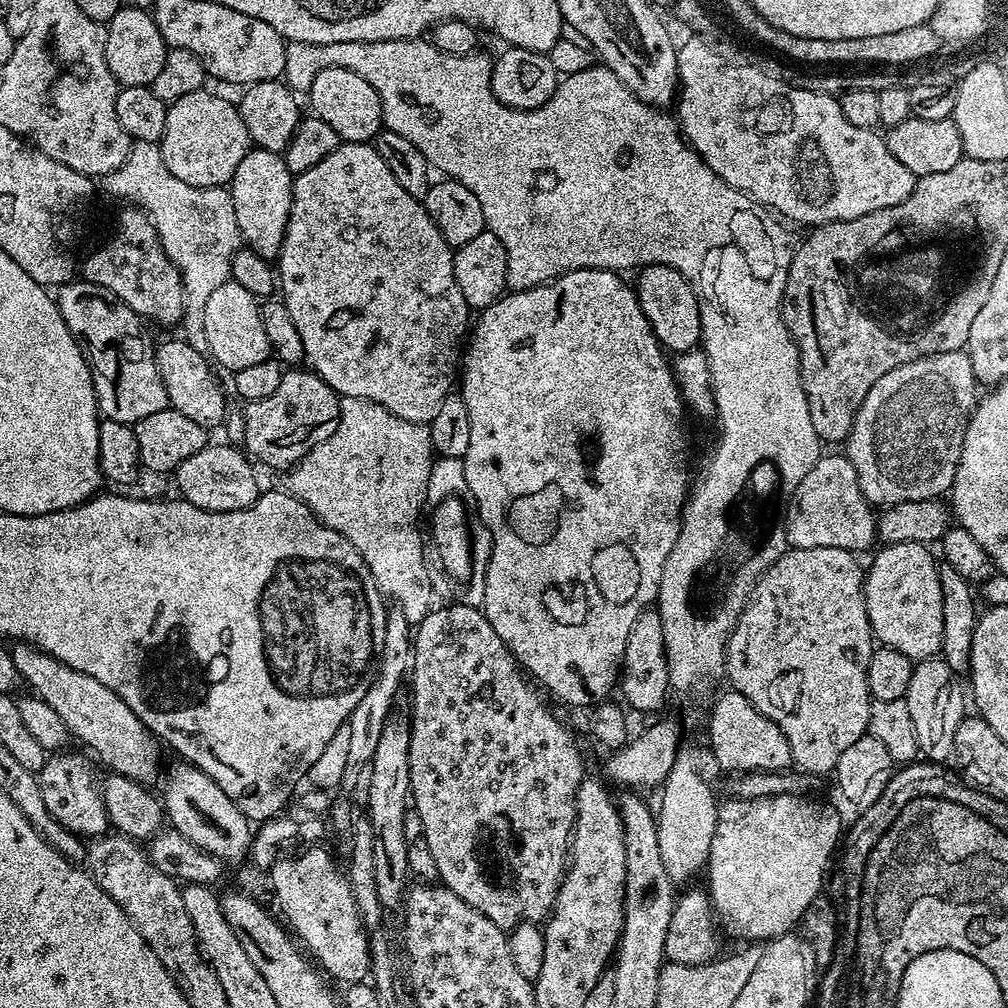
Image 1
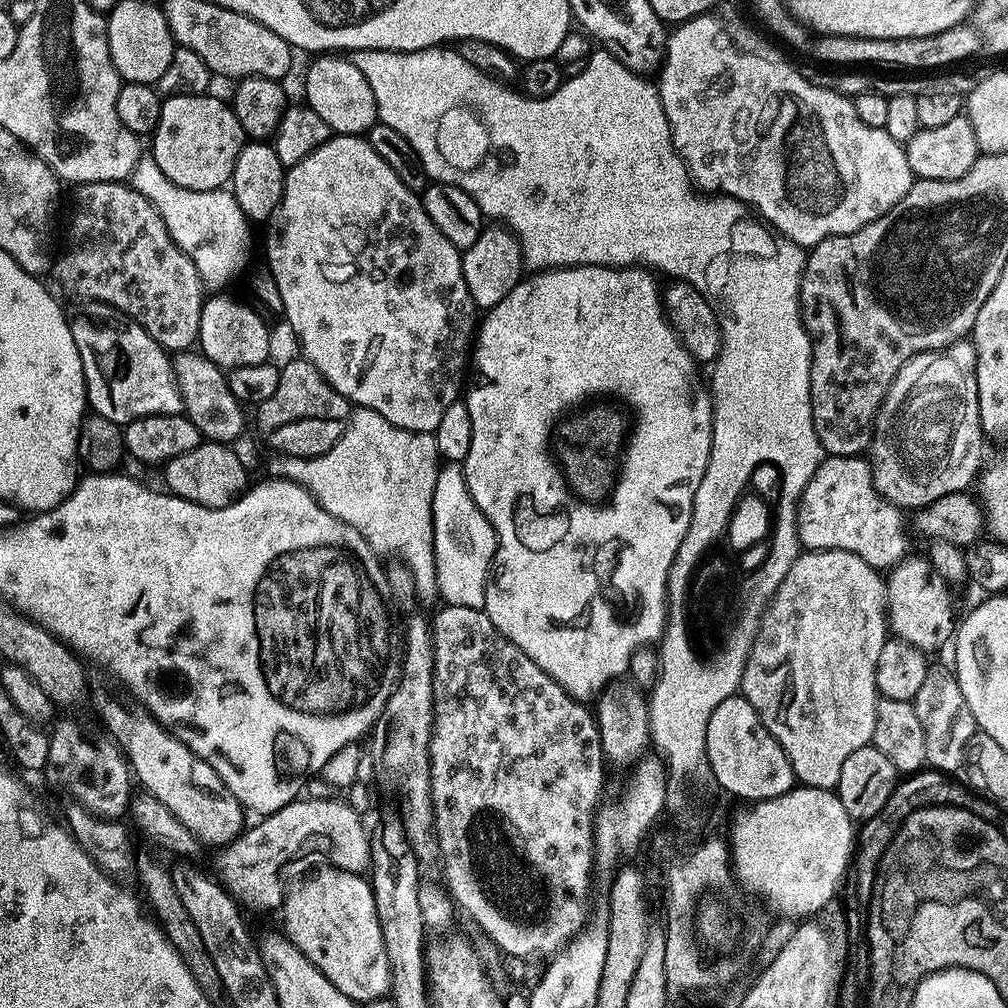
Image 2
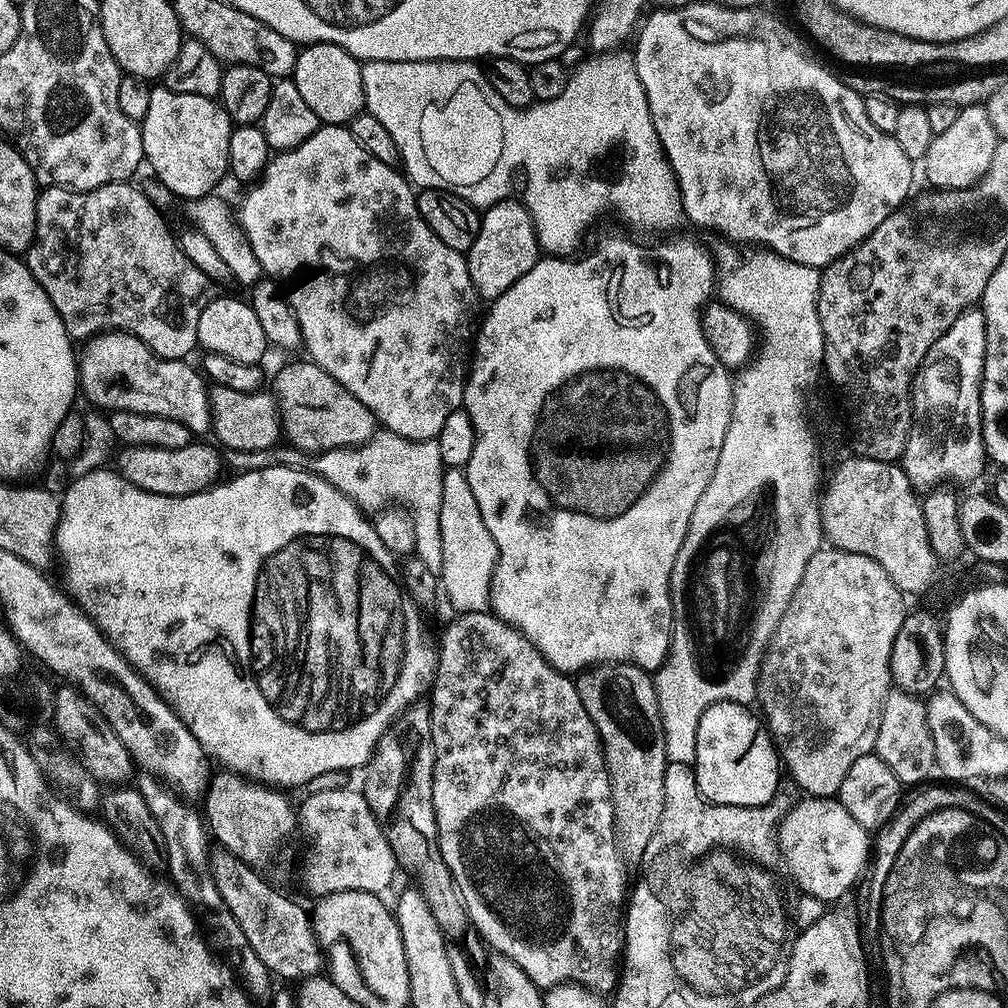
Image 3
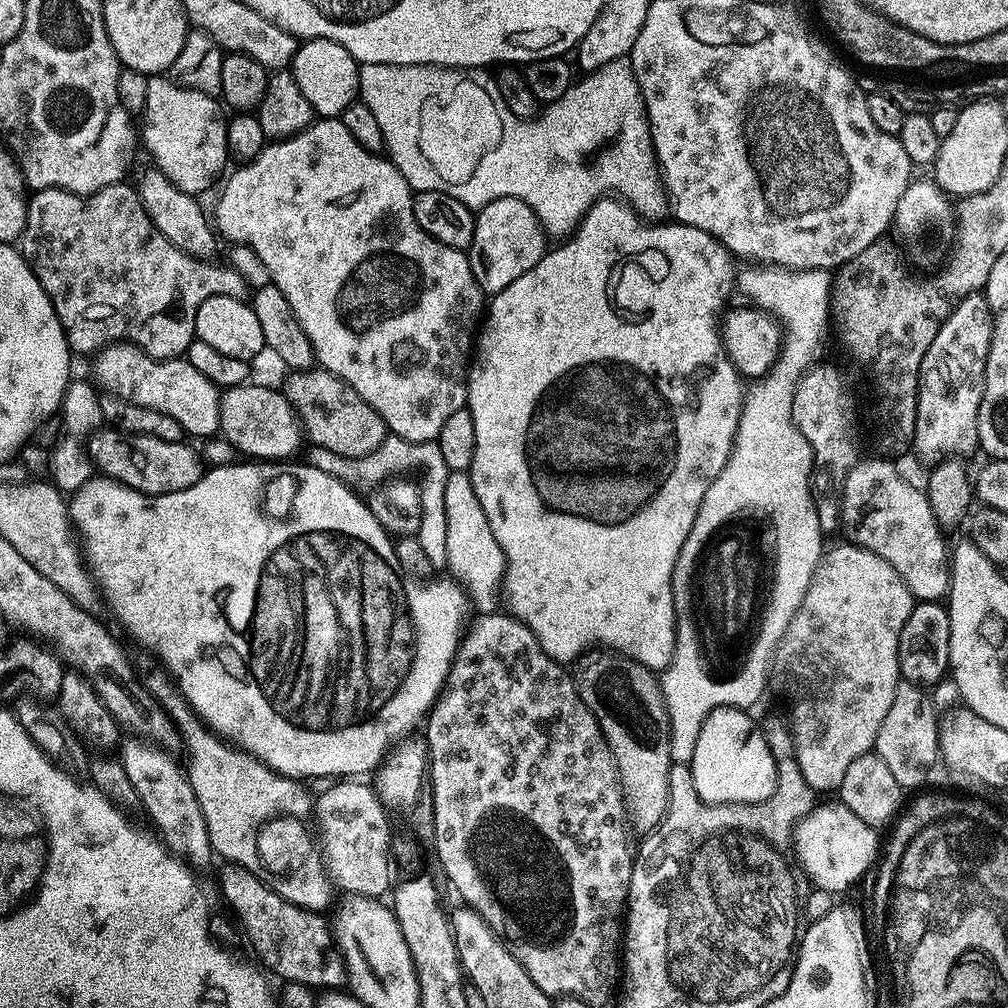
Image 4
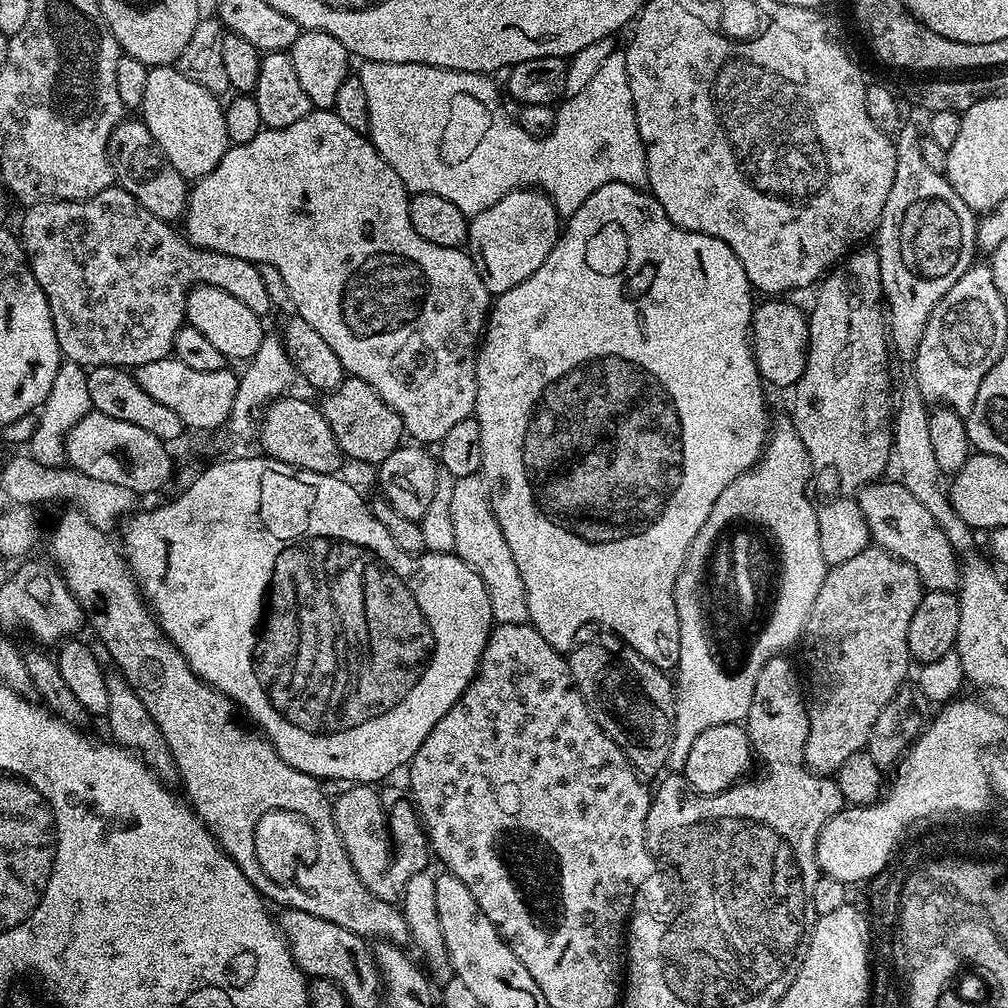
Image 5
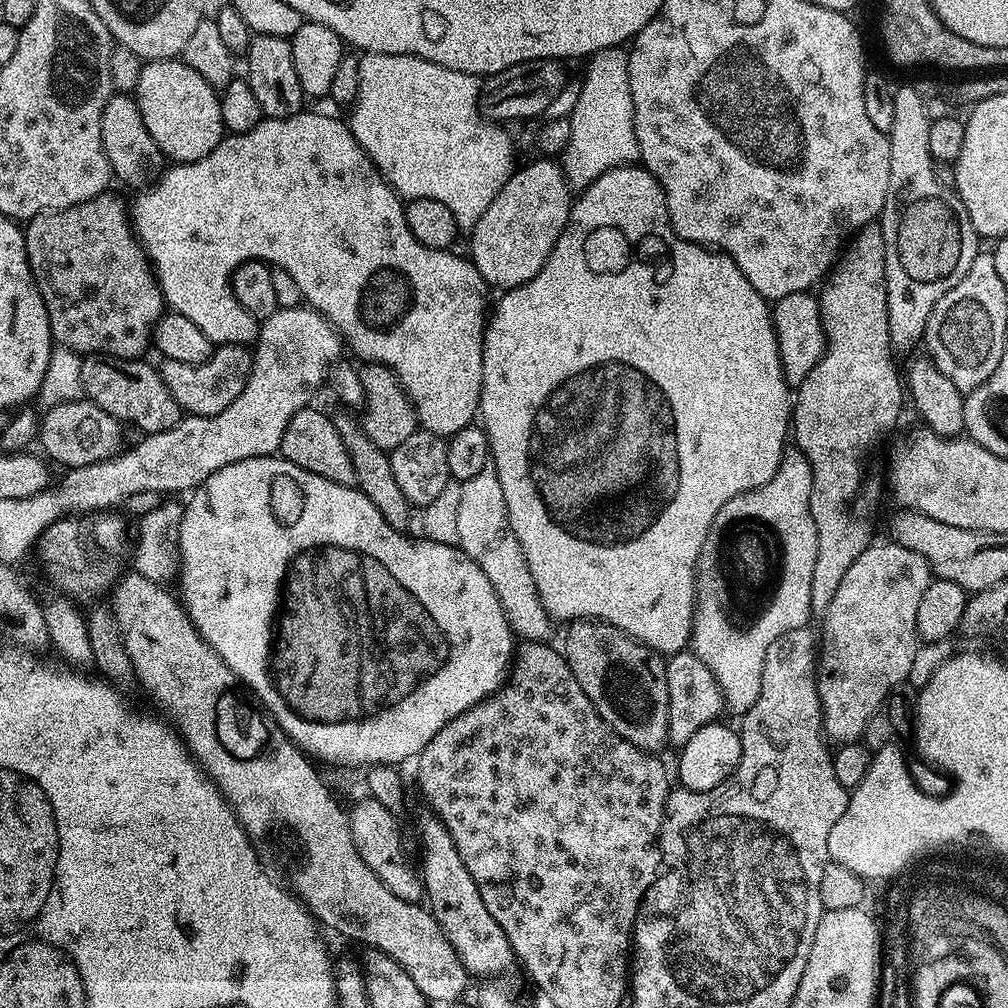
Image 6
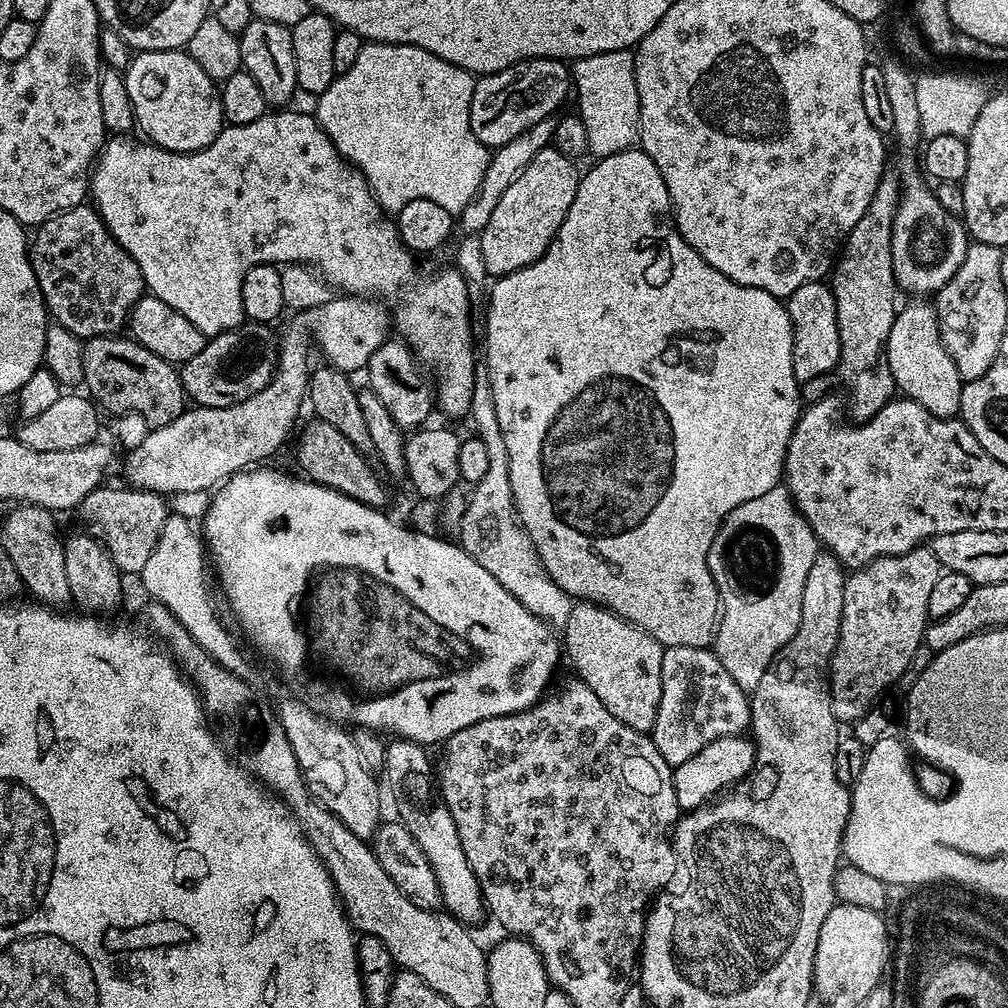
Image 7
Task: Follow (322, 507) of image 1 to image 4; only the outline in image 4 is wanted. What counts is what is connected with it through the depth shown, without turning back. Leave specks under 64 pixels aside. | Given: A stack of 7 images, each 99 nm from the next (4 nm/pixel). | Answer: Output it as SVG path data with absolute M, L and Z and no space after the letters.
M394 435L385 437L378 450L374 450L361 460L345 460L343 456L334 454L325 448L313 447L312 453L306 456L307 463L312 467L329 472L332 476L341 476L349 481L360 479L369 480L369 485L375 486L381 480L394 475L406 474L410 470L424 468L423 480L420 481L420 497L422 498L422 522L416 535L422 544L426 556L430 558L433 569L443 569L448 562L446 558L446 508L444 508L444 492L448 478L448 467L443 461L442 452L438 449L435 441L412 444L408 440L402 440Z

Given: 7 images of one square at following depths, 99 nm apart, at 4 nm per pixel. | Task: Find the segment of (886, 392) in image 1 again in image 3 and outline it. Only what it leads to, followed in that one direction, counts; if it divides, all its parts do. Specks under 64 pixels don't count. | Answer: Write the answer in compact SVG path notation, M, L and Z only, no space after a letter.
M973 306L964 312L930 346L924 363L912 380L910 395L912 397L912 429L908 432L908 441L904 446L902 467L904 474L913 489L936 490L947 480L956 484L968 484L976 480L984 472L986 453L984 451L984 435L980 421L980 378L984 374L984 355L986 354L986 326L984 314L979 307Z

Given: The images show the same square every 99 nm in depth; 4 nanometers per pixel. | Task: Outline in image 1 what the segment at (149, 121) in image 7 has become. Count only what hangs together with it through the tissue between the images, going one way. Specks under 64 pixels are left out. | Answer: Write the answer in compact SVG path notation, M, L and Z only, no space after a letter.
M208 91L186 94L186 98L168 104L166 130L159 142L160 157L166 162L166 170L174 178L182 178L182 182L199 188L222 188L231 185L238 162L250 151L250 141L239 107L226 97Z

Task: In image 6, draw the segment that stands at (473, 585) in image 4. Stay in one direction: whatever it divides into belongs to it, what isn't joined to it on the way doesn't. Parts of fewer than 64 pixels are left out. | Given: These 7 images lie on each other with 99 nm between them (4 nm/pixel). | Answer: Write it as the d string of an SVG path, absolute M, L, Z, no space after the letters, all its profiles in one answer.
M484 468L482 474L474 474L474 478L461 483L457 520L457 545L475 562L478 570L490 578L490 586L494 586L494 594L498 594L498 602L502 602L502 610L513 633L524 642L551 641L554 621L538 598L534 574L530 574L526 554L522 554L522 546L518 546L518 538L514 538L506 514L506 502L502 498L502 482L498 482L495 468Z

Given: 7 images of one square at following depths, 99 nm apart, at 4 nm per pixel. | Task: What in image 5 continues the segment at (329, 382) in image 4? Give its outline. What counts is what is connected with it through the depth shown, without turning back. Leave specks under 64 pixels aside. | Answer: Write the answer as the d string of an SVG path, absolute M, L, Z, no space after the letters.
M348 376L333 392L323 397L322 411L330 430L334 430L334 438L338 442L341 453L352 460L361 460L364 464L378 466L396 448L401 447L405 439L404 423L399 414L362 378Z

